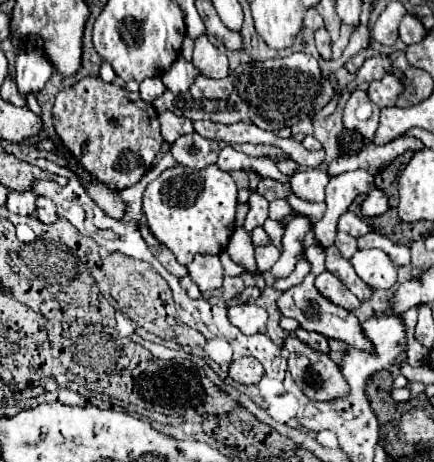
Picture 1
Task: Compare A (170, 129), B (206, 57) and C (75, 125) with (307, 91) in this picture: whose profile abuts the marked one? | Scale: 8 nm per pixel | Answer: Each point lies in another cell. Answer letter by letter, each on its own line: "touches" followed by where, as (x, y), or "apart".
A: touches (176, 114)
B: touches (214, 78)
C: touches (154, 107)

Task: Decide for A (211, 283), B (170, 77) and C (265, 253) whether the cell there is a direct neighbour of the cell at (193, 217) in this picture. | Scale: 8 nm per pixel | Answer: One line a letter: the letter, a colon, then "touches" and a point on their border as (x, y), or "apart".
A: touches (202, 254)
B: apart
C: apart

